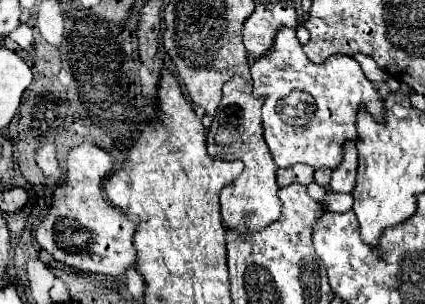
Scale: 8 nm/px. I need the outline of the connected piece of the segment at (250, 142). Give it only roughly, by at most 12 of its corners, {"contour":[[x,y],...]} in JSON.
{"contour":[[241,77],[223,85],[209,155],[241,159],[221,215],[261,231],[281,215],[261,105]]}

